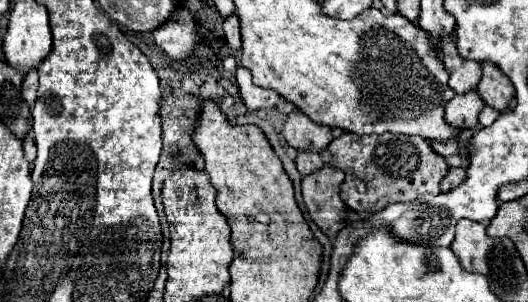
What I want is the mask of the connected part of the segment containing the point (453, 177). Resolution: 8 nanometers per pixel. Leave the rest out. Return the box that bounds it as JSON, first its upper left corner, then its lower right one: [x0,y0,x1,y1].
[441,168,465,192]

